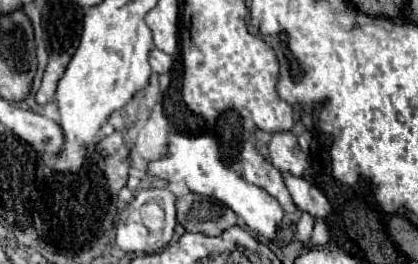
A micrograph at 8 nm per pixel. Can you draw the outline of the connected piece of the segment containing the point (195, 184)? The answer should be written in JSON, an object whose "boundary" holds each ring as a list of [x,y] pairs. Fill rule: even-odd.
{"boundary":[[[170,131],[170,145],[168,145],[168,157],[162,157],[158,161],[150,163],[150,173],[172,183],[172,181],[184,181],[190,191],[206,197],[214,197],[228,205],[246,227],[258,235],[262,235],[266,241],[278,239],[278,229],[282,229],[284,211],[280,211],[280,205],[276,199],[272,199],[266,191],[260,191],[260,187],[252,187],[242,177],[238,177],[232,167],[222,163],[218,141],[212,135],[200,135],[200,137],[186,137]]]}

